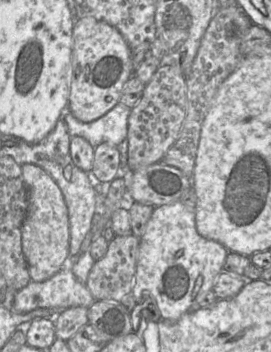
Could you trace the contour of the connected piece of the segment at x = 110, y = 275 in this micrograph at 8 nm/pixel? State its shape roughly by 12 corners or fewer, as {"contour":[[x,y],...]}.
{"contour":[[140,238],[109,241],[85,282],[95,301],[132,293]]}

